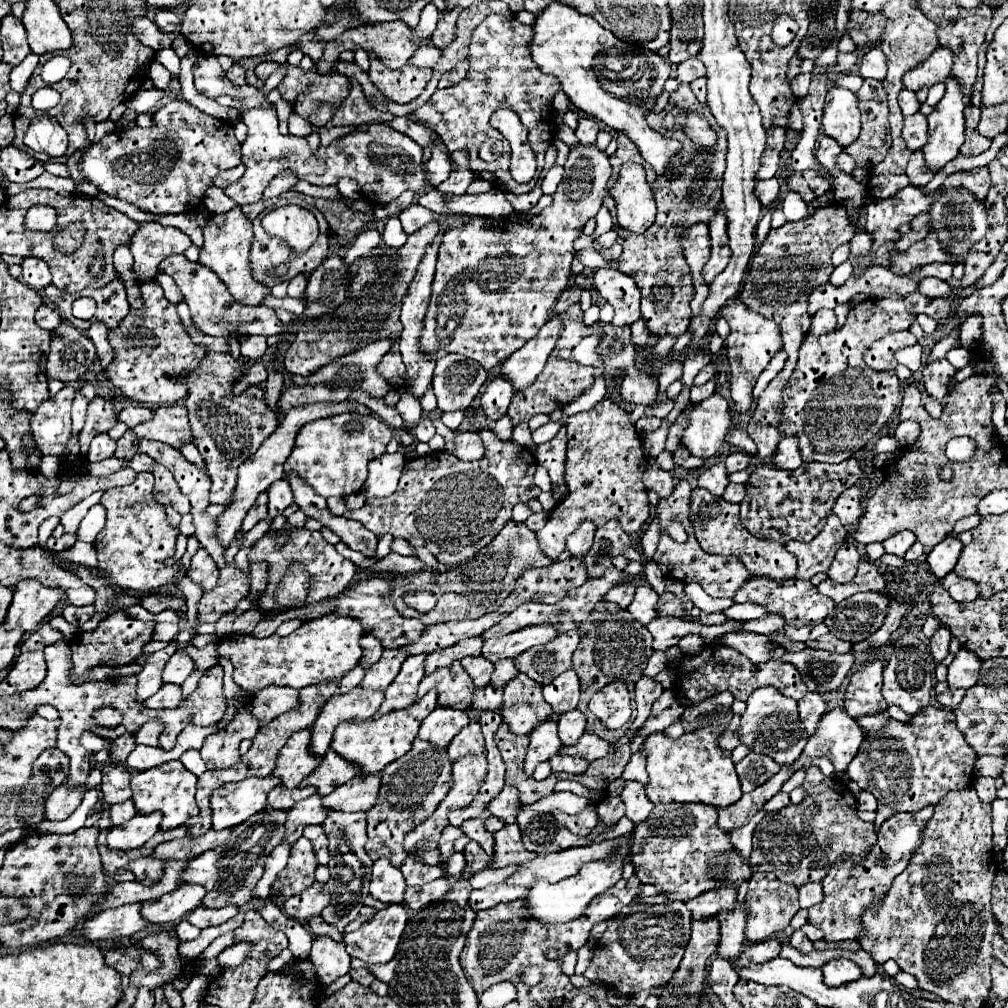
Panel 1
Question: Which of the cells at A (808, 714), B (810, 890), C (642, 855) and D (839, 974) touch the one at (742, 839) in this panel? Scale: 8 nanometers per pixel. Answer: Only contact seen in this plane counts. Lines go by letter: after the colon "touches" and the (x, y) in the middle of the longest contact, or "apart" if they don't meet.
A: apart
B: apart
C: touches (733, 848)
D: apart

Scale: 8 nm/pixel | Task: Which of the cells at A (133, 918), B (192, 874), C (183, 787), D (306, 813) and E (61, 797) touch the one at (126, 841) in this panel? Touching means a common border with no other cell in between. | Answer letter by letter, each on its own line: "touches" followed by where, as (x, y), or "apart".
A: apart
B: apart
C: touches (152, 812)
D: apart
E: apart

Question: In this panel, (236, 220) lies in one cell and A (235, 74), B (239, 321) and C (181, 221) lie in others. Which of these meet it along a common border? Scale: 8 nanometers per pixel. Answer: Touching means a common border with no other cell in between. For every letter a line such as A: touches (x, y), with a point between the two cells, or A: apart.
A: apart
B: touches (227, 287)
C: touches (202, 238)

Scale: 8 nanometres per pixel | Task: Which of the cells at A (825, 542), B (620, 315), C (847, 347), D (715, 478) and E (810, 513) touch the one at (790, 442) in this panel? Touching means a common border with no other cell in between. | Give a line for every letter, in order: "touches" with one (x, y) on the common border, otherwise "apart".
A: apart
B: apart
C: touches (798, 444)
D: apart
E: touches (786, 468)

